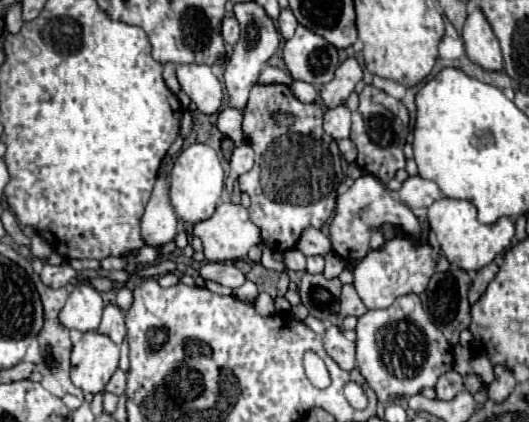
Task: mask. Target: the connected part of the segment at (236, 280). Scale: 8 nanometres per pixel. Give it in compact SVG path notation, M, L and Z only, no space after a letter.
M207 262L199 268L199 276L227 288L239 288L245 282L245 274L233 262Z

